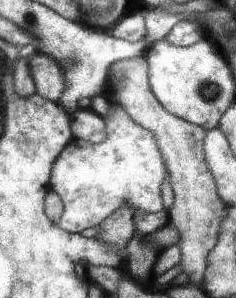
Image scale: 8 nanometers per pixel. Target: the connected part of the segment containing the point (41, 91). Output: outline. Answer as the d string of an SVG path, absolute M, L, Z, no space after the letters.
M35 53L28 59L37 87L36 92L44 99L58 102L61 95L67 90L67 83L69 83L65 78L65 71L61 63L51 56L41 53Z

